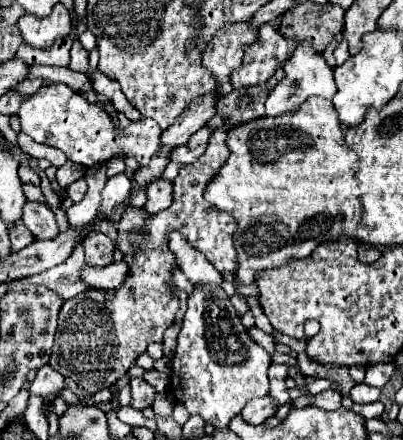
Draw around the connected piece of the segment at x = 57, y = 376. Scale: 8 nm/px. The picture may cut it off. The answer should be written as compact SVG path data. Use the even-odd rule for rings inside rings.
M49 364L45 367L41 367L41 383L33 383L29 387L29 393L31 395L41 395L41 397L47 397L51 393L57 393L59 389L63 389L65 383L63 383L63 377L61 373L53 371L53 367L49 367Z

